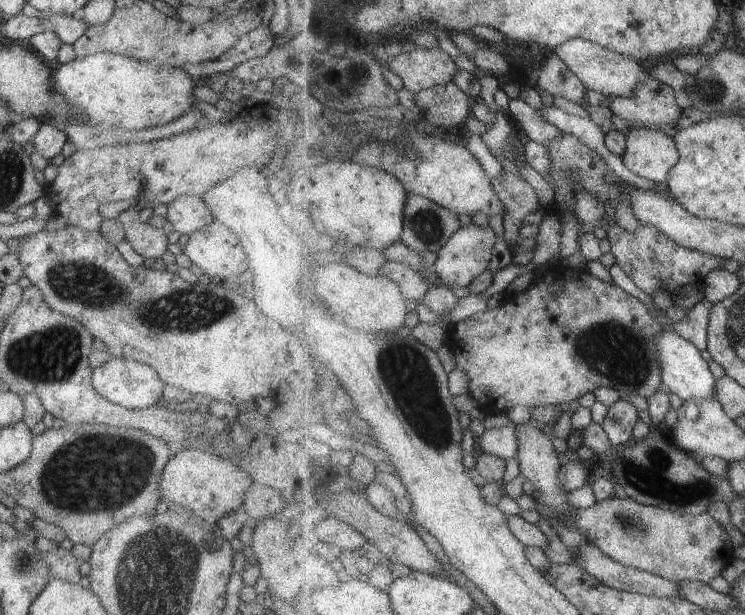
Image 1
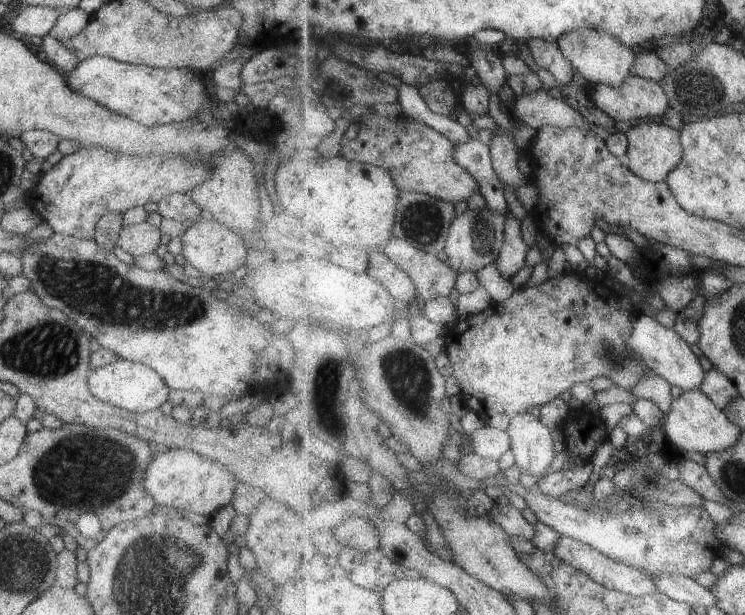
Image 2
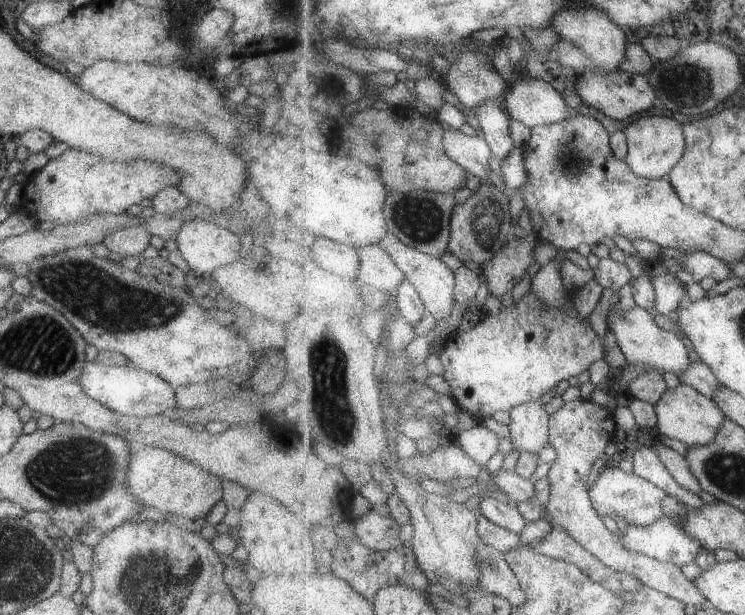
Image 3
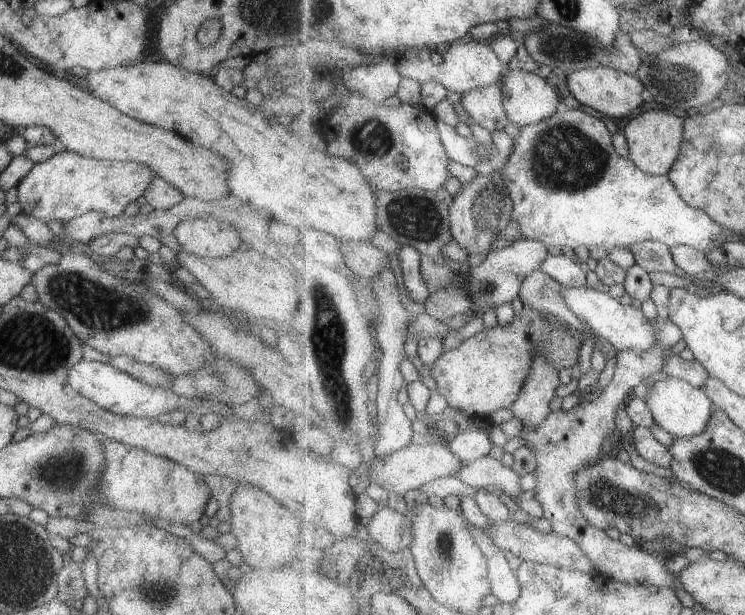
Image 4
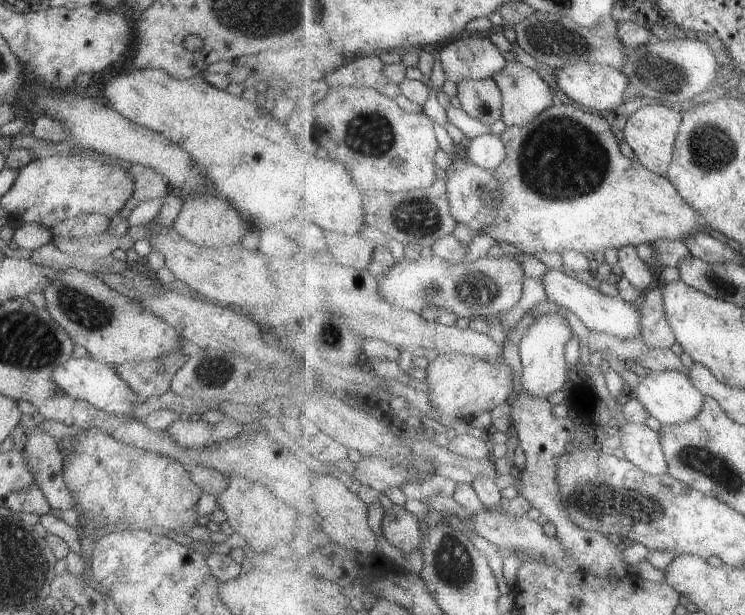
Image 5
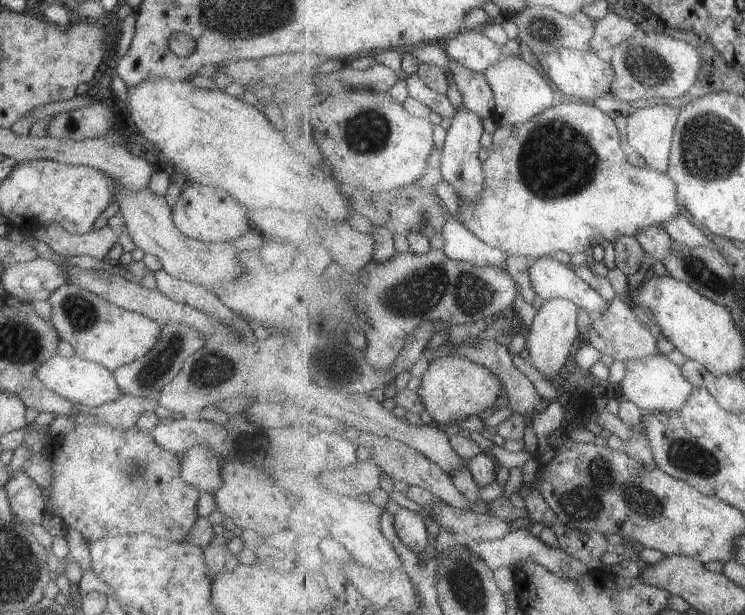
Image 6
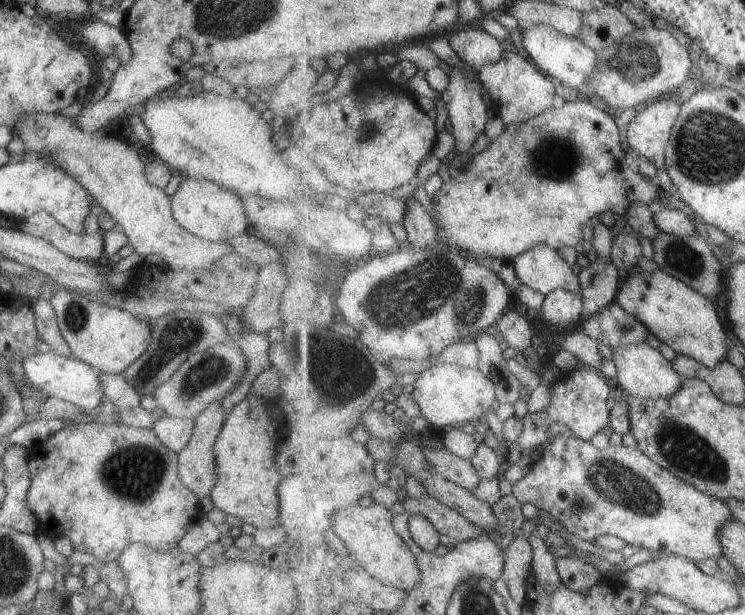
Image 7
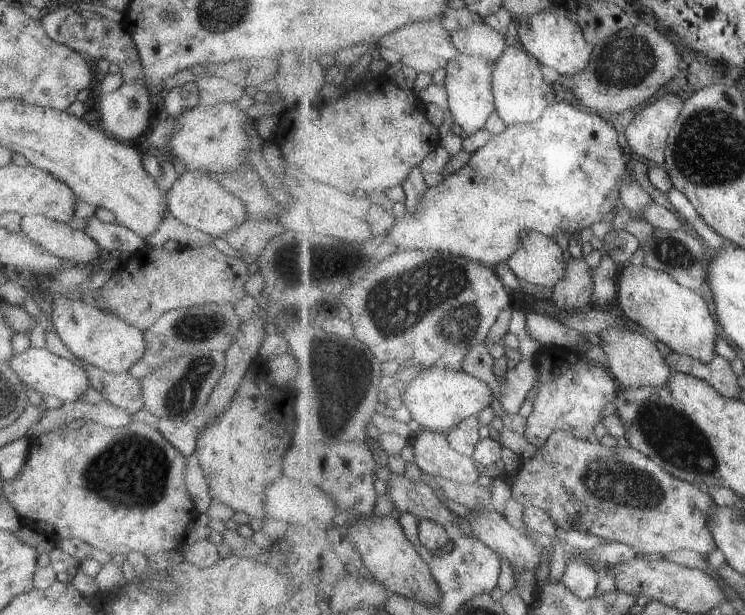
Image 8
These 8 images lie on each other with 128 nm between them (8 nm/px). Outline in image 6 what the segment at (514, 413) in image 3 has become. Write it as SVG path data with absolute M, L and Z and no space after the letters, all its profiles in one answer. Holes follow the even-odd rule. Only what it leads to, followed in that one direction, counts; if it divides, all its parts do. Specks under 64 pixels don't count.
M557 298L543 303L538 310L537 317L529 326L524 353L530 364L547 379L554 380L553 376L559 374L559 370L565 366L569 356L573 356L579 345L579 332L577 332L577 314L579 308L573 302L563 298Z

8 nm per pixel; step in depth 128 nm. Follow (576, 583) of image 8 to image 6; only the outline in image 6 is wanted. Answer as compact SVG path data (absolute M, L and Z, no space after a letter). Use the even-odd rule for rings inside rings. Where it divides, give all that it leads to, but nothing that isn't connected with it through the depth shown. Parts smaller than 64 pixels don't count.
M528 528L525 530L517 530L511 532L504 538L493 541L470 541L471 550L473 550L478 556L483 557L487 565L492 570L497 570L501 567L513 568L521 562L536 563L547 568L558 576L567 579L579 579L584 575L587 575L591 570L585 564L579 563L576 559L573 559L565 550L553 549L551 546L547 546L541 538L535 538Z

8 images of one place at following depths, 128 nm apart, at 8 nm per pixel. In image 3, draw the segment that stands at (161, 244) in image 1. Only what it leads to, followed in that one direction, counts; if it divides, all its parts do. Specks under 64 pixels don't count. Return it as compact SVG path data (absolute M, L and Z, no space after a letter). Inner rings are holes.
M143 226L120 228L111 234L105 235L101 244L107 248L110 254L122 257L141 255L149 244L149 232Z

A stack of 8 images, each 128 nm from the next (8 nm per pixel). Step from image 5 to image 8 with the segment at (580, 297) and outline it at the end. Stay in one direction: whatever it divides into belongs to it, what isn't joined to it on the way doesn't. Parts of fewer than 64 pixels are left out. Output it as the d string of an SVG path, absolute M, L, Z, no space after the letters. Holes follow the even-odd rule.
M533 230L523 236L521 244L523 246L507 261L518 279L554 288L565 278L568 262L555 238Z

